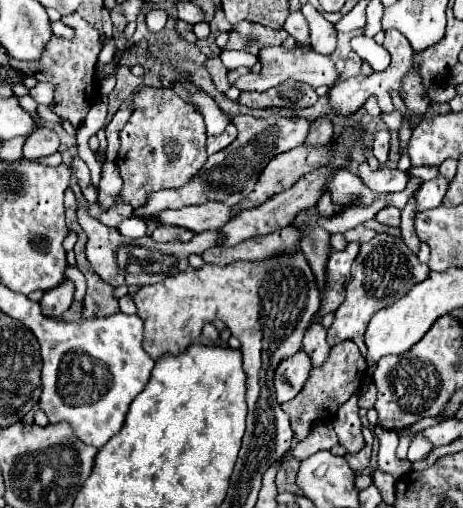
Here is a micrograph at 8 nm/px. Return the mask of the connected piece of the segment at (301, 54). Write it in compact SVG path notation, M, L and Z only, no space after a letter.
M299 42L293 48L267 46L259 54L259 62L263 64L259 74L245 74L245 76L237 78L233 82L233 86L239 90L259 90L261 92L261 90L269 90L269 88L273 88L285 80L299 80L299 82L305 82L313 88L317 88L317 86L329 86L331 88L341 78L341 72L335 68L335 64L329 56L323 56L323 54L315 52L313 48L303 48Z

